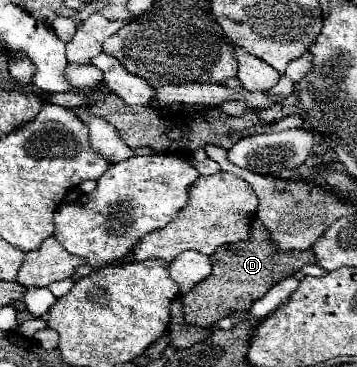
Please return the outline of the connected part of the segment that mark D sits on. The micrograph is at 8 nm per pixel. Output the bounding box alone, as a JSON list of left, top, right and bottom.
[183,220,315,328]

